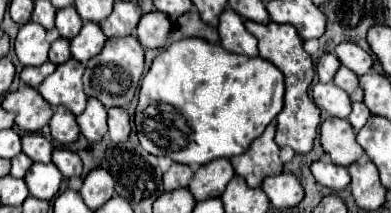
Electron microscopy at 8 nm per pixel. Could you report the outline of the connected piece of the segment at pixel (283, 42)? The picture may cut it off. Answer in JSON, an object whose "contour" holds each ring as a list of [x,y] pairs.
{"contour":[[[246,22],[246,28],[250,34],[258,38],[258,50],[260,56],[268,62],[272,62],[286,78],[286,94],[284,94],[284,108],[278,114],[278,128],[276,128],[276,144],[280,148],[290,146],[298,154],[306,154],[312,150],[312,142],[316,138],[316,128],[320,124],[320,110],[308,96],[308,86],[314,78],[314,64],[308,52],[302,48],[302,40],[296,32],[294,26],[290,24],[256,24],[256,22]]]}

